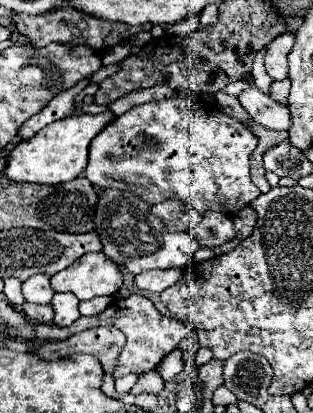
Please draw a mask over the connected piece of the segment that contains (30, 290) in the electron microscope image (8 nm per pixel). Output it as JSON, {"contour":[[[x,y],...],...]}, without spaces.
{"contour":[[[35,274],[31,276],[31,280],[23,282],[23,296],[27,302],[33,304],[49,304],[53,298],[53,288],[49,284],[49,276],[43,274]]]}

